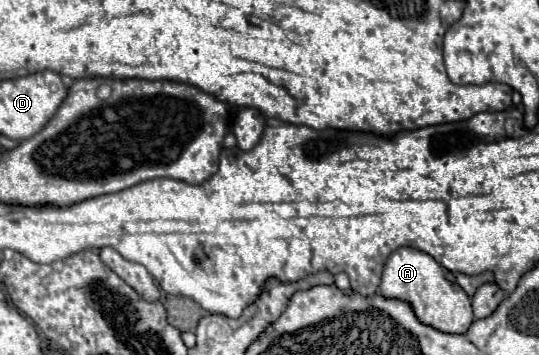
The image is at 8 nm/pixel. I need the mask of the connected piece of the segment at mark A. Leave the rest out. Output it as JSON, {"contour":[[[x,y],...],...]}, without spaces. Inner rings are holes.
{"contour":[[[399,247],[389,255],[383,269],[379,293],[411,303],[421,323],[431,325],[443,333],[465,333],[475,319],[469,295],[465,295],[457,283],[451,283],[445,277],[445,269],[431,255],[415,247]]]}

